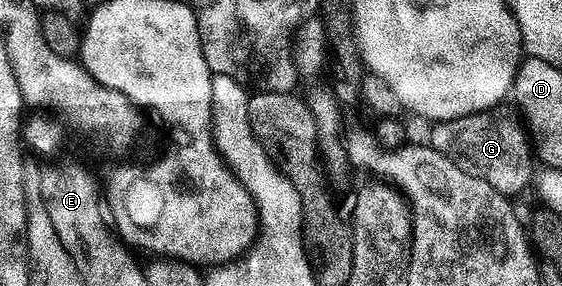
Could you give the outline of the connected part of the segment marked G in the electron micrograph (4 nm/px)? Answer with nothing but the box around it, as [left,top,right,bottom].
[428,104,534,198]

